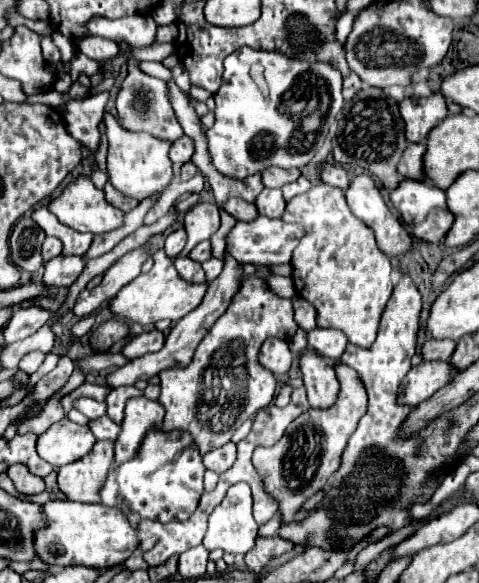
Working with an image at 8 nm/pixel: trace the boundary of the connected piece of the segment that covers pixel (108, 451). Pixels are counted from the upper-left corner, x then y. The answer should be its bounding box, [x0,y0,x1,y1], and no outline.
[58,440,114,502]

